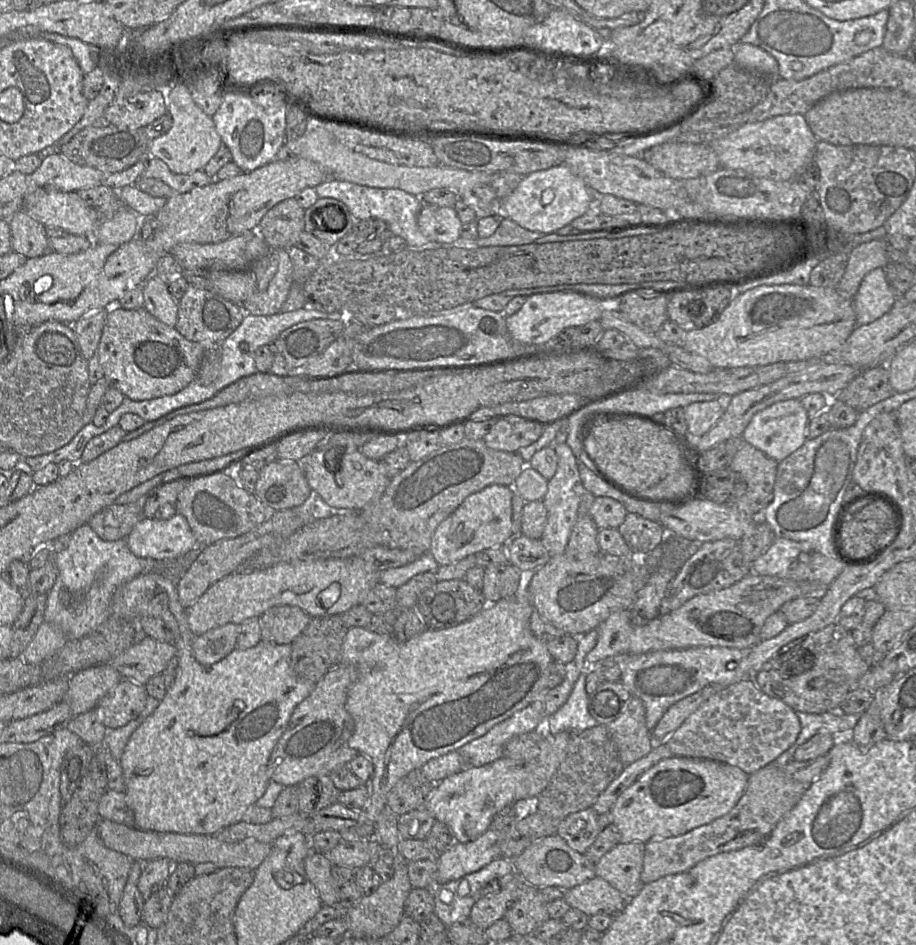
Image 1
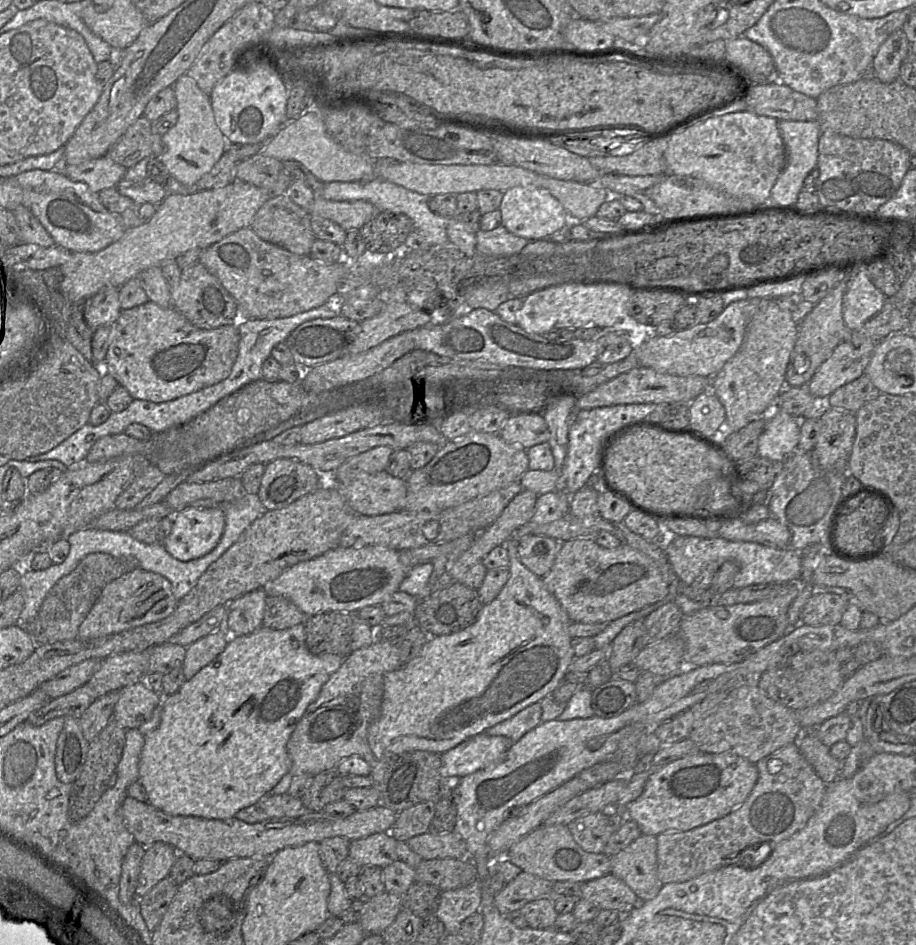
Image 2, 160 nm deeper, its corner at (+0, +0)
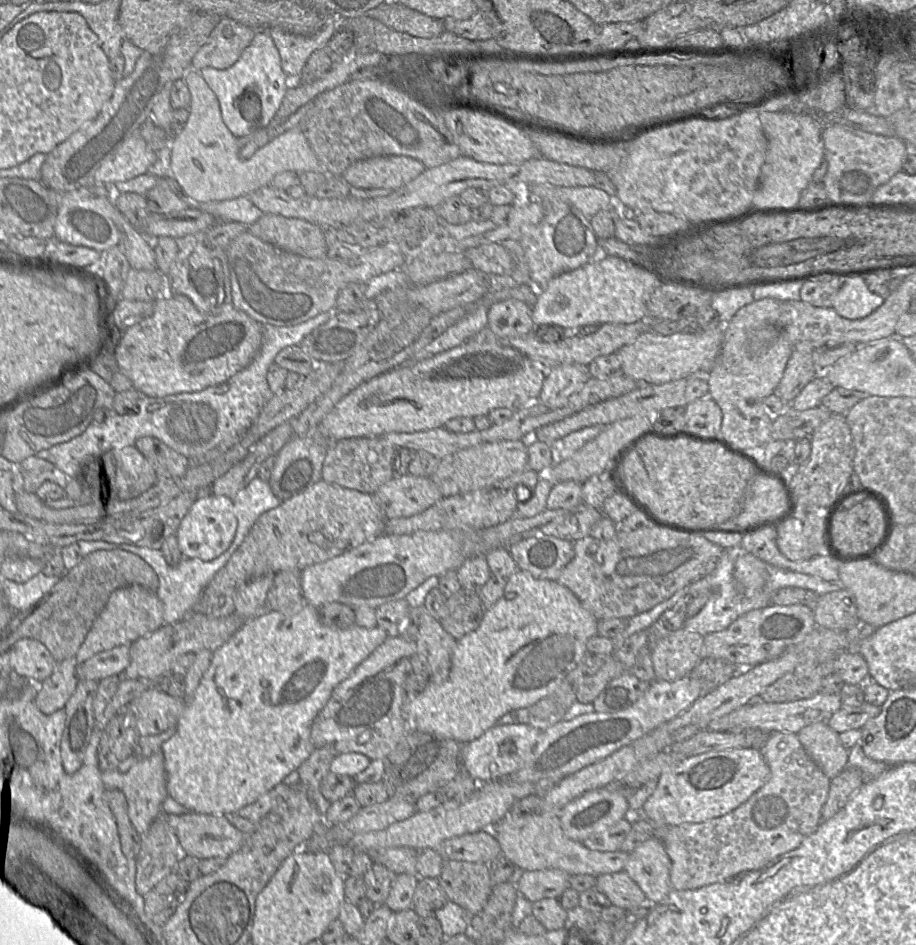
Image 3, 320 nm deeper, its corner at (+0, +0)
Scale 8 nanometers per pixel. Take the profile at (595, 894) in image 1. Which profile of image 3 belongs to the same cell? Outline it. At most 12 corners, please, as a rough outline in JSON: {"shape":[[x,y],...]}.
{"shape":[[624,870],[597,876],[595,887],[624,910],[646,903]]}

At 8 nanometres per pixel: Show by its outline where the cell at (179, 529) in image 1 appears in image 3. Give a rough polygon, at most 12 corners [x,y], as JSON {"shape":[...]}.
{"shape":[[232,499],[195,500],[175,533],[186,558],[211,561],[237,528]]}

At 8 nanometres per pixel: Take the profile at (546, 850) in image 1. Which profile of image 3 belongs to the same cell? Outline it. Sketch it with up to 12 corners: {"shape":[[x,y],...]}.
{"shape":[[558,812],[508,813],[490,830],[524,871],[600,876],[627,852],[591,850]]}

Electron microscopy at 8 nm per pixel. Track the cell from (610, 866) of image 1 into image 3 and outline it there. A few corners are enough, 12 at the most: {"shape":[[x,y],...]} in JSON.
{"shape":[[663,842],[629,853],[624,871],[658,903],[672,890]]}

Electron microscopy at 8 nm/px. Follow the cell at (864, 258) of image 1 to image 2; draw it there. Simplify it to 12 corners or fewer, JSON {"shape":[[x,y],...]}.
{"shape":[[848,276],[798,324],[786,387],[806,387],[850,333]]}

